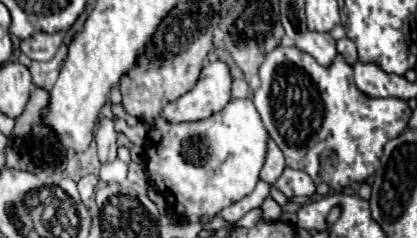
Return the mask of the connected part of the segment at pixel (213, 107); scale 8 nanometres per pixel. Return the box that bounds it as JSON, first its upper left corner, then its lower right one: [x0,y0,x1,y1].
[162,60,232,124]

